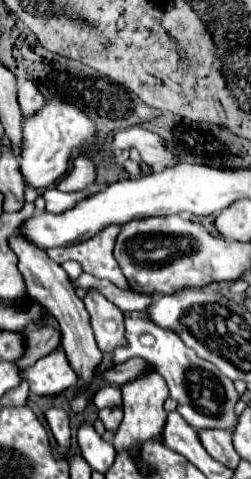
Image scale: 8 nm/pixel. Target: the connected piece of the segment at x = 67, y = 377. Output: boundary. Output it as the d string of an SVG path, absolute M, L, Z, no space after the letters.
M54 350L50 356L40 358L20 376L28 382L30 394L36 396L58 396L74 388L78 380L62 350Z

